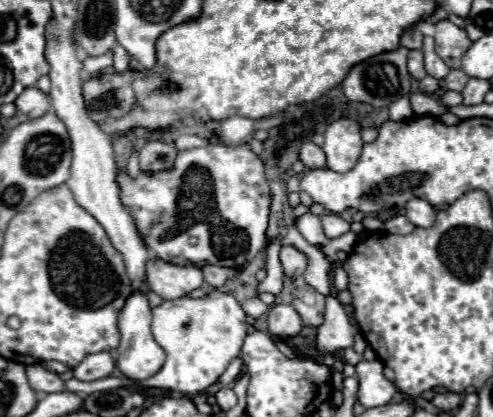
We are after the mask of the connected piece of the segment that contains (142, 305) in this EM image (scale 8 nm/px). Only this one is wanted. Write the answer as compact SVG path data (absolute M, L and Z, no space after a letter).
M133 289L129 299L125 301L125 307L119 311L119 331L121 331L121 343L115 349L115 353L117 353L117 367L121 369L121 373L135 381L155 375L165 363L165 351L161 351L161 345L153 339L151 333L151 307L147 291Z

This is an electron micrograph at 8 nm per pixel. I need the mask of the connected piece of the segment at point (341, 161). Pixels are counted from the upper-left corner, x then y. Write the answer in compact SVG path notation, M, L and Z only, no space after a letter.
M341 117L327 127L323 151L327 155L329 169L339 173L353 169L361 155L361 147L361 125L355 119Z

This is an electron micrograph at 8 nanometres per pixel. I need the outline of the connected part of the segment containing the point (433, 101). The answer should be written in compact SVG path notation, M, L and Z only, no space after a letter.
M415 93L411 95L411 107L415 115L437 115L441 117L443 113L449 111L445 103L441 103L435 95L425 95L425 93Z

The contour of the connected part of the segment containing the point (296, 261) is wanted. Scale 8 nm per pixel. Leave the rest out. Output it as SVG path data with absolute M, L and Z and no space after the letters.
M283 245L281 247L281 263L283 263L283 271L287 277L301 277L307 269L307 257L305 253L297 251L295 247L289 247L289 245Z

